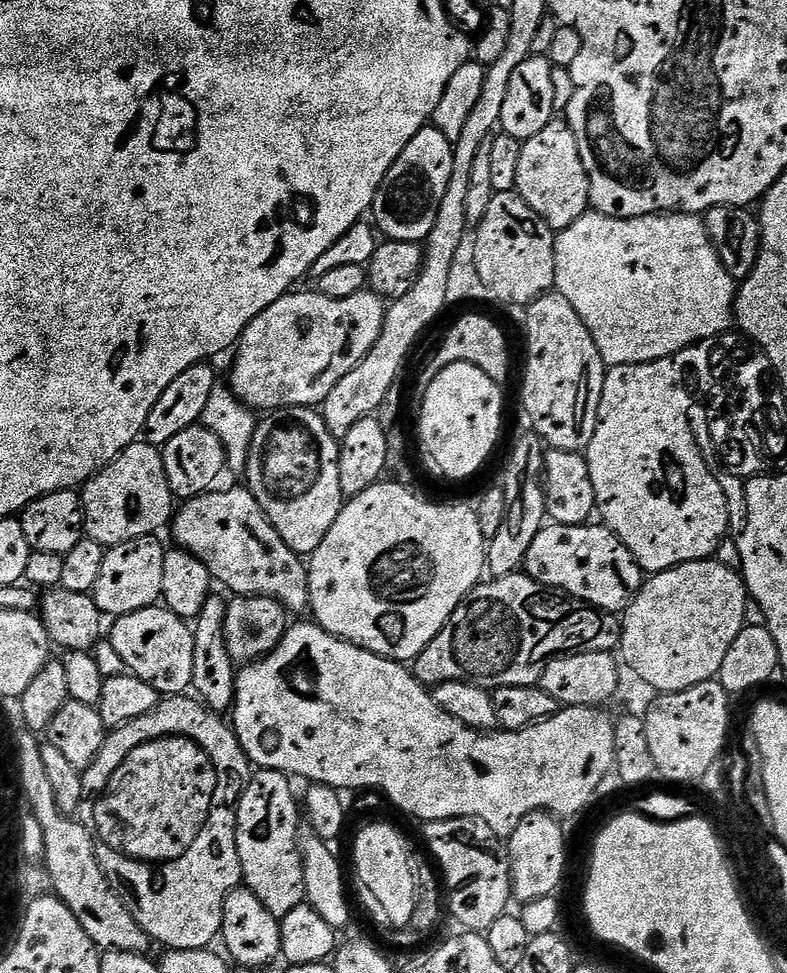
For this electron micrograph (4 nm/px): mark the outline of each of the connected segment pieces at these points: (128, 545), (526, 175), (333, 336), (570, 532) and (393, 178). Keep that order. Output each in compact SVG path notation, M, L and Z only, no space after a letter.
M155 535L127 540L113 544L105 551L102 571L90 595L97 608L105 617L115 618L153 607L164 594L164 553L165 545L156 541Z
M553 118L534 138L523 141L518 158L515 191L554 230L578 222L590 208L588 171L578 150L576 135L567 119Z
M319 290L289 291L246 326L235 345L231 387L249 408L279 410L323 405L334 386L350 374L378 342L385 297L365 290L350 298L326 298Z
M600 522L586 524L545 523L526 550L523 571L539 584L584 600L604 612L623 613L640 591L646 573L630 550Z
M426 126L410 138L406 150L390 166L382 186L376 191L376 197L372 203L371 215L376 215L374 224L387 239L405 240L411 244L427 241L430 230L434 230L434 222L438 218L438 210L442 206L442 198L446 198L446 186L450 186L450 176L454 170L454 144L453 141L442 134L435 126Z

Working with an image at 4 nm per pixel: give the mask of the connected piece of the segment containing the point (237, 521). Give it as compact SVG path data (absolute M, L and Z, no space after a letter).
M251 490L216 491L206 491L179 505L170 524L175 543L203 561L213 581L225 584L232 594L268 596L280 601L289 613L305 611L309 607L307 563L286 546Z

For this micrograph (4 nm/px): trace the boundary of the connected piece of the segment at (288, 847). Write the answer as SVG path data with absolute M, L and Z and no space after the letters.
M260 770L255 774L256 777L253 775L243 785L235 805L240 874L243 883L260 899L262 906L266 906L270 914L283 918L306 900L304 861L298 843L301 839L302 808L298 796L292 793L293 781L284 773Z

